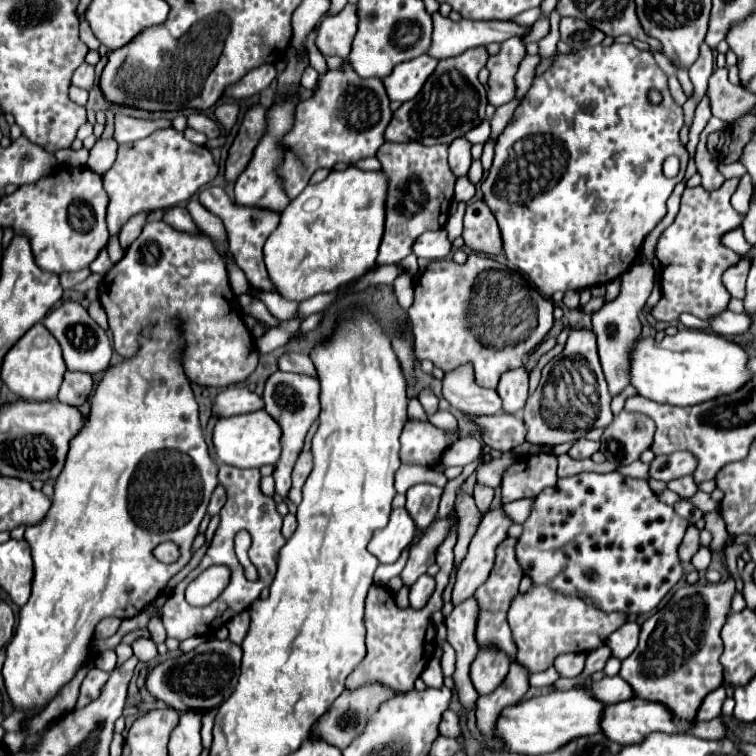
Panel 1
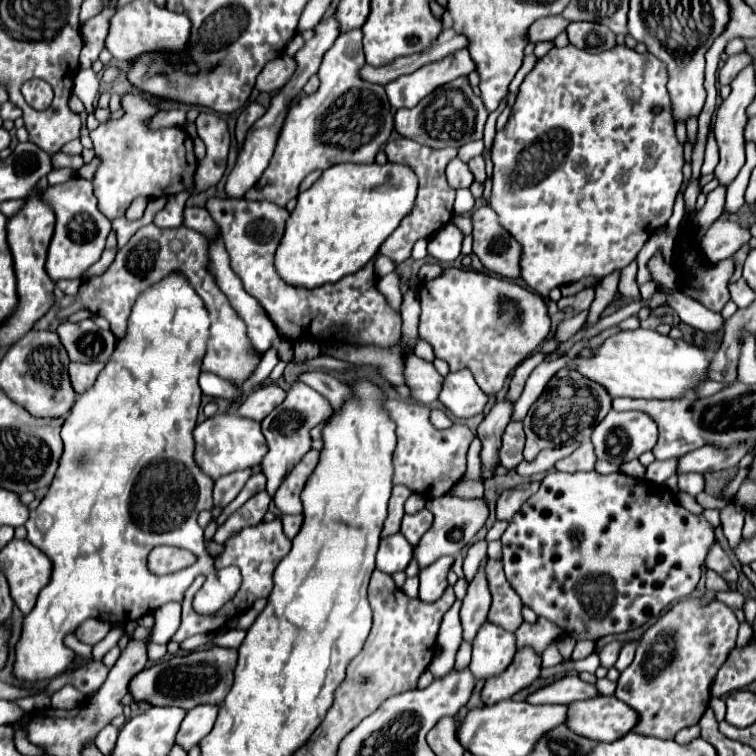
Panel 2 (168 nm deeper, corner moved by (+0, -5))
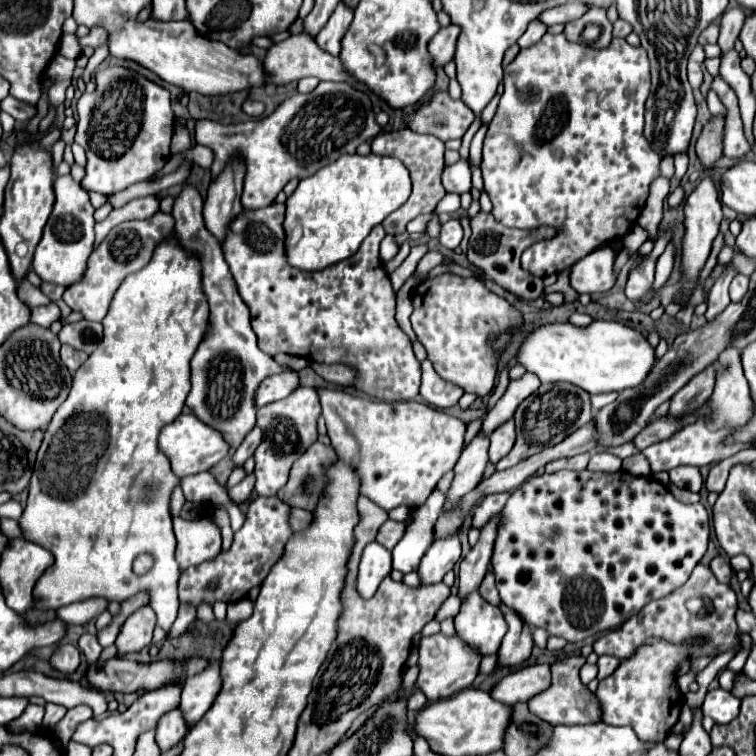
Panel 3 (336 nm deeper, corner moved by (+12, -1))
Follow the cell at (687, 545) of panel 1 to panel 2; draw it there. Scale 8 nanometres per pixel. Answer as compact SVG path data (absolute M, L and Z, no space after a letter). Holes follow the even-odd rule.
M716 544L716 546L710 550L710 554L708 554L708 558L706 558L706 566L708 566L710 570L714 570L716 574L720 574L726 582L736 582L736 580L738 580L738 572L736 572L736 568L732 566L730 558L726 556L726 552L722 552L720 544Z

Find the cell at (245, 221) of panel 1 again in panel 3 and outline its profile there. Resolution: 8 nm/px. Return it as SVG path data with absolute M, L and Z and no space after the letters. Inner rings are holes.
M270 204L260 210L244 210L230 224L228 234L222 242L224 258L230 266L230 272L238 284L238 292L252 316L252 330L258 336L258 346L262 352L274 356L278 352L302 356L314 362L344 362L356 368L358 378L354 386L378 400L414 400L420 390L422 368L414 356L408 336L398 328L394 320L396 312L396 294L392 290L390 278L384 272L384 266L378 258L378 246L386 236L382 226L376 226L372 234L362 242L360 250L348 258L348 262L338 262L320 274L304 274L286 264L284 258L284 204Z

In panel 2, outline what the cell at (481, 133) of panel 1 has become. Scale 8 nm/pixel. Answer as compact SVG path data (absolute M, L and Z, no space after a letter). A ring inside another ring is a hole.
M476 140L476 142L464 144L464 146L458 150L458 158L460 158L462 162L468 162L470 158L480 156L482 152L484 152L484 142L482 142L482 140Z

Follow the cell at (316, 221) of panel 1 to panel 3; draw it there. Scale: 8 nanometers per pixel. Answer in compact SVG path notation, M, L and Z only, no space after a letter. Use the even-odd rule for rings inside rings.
M376 154L340 156L336 162L320 168L316 174L300 180L294 194L286 200L284 234L286 234L288 264L304 272L318 272L350 258L360 248L370 230L408 200L408 194L410 194L410 174L408 168L402 166L398 158L376 156Z

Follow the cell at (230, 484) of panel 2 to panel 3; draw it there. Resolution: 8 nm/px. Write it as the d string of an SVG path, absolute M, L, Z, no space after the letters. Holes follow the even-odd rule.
M254 428L254 430L244 438L244 442L236 448L236 452L234 452L234 456L232 456L232 462L234 462L236 468L242 468L242 464L254 454L256 446L260 444L260 438L262 438L260 428Z

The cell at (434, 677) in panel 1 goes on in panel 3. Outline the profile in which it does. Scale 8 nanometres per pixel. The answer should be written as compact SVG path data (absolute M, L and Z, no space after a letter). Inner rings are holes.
M448 596L446 600L444 600L444 604L440 606L440 610L436 612L436 620L438 622L442 622L442 620L446 620L446 618L454 618L456 614L458 614L458 610L460 610L460 598L458 596Z

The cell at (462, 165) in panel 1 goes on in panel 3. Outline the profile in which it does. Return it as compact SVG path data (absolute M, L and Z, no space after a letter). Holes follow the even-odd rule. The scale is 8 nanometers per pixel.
M460 160L460 162L452 164L452 166L444 166L442 184L444 184L446 192L456 192L456 194L468 192L468 190L472 188L468 162L466 162L466 160Z

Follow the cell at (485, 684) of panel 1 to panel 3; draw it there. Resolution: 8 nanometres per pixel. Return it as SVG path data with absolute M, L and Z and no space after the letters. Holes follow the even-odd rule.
M472 592L462 602L454 624L460 640L468 642L468 646L476 646L480 656L496 654L506 634L506 622L500 608L482 600L478 592Z

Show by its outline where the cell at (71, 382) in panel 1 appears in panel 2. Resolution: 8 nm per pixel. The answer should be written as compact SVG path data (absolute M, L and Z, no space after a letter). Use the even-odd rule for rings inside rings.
M70 362L70 378L72 378L72 386L78 394L82 394L88 386L92 386L92 382L96 380L98 372L102 370L104 364L94 362L94 364L82 364L82 362Z

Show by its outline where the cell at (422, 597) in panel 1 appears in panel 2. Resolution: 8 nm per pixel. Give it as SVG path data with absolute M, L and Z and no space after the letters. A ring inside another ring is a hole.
M442 556L440 560L422 568L422 572L420 572L420 594L418 594L420 600L436 602L444 594L444 590L448 586L446 576L448 576L452 564L454 564L452 556Z

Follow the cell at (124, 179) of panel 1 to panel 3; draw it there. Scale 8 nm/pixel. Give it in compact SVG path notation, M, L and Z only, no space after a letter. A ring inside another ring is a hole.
M112 66L96 74L96 92L82 94L78 100L78 130L76 142L86 150L86 176L82 178L82 188L88 192L98 192L112 196L130 184L150 180L164 164L170 160L170 142L174 130L174 112L170 108L170 92L140 74L126 68Z

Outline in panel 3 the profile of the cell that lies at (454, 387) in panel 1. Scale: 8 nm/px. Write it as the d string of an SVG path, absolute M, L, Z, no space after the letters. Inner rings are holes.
M428 360L422 362L422 386L420 396L436 408L454 408L462 398L464 390L452 382L444 382Z

